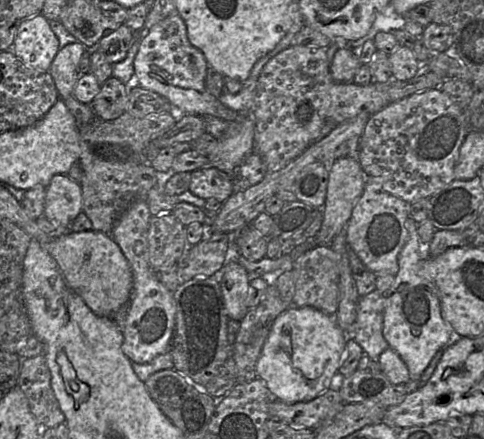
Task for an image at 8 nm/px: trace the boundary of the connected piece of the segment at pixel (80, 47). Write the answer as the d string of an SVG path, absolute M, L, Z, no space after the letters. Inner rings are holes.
M81 42L70 43L59 49L48 72L52 76L60 98L73 95L80 76L78 64L87 47Z

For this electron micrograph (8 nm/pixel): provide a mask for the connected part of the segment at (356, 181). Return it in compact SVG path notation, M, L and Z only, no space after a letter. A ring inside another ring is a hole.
M342 157L334 162L329 171L327 194L323 206L324 218L321 228L313 238L307 238L303 244L294 247L289 254L292 263L305 252L317 246L330 246L333 238L346 228L351 217L352 210L363 193L367 177L368 176L365 175L358 159L356 158Z

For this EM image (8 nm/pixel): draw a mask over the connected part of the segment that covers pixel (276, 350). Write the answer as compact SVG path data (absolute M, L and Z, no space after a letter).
M290 306L276 318L256 364L258 378L265 381L275 399L287 404L307 402L330 389L332 377L344 360L347 341L347 334L339 328L334 316L309 306Z

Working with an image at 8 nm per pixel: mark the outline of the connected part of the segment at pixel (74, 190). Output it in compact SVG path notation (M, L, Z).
M57 174L46 187L43 216L50 222L69 226L82 212L82 190L80 184L67 175Z

